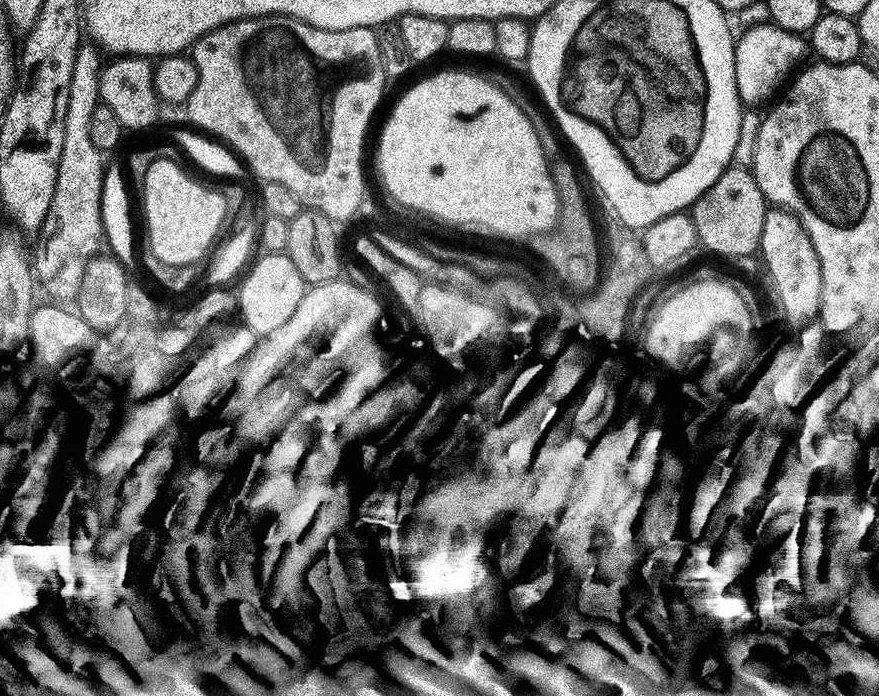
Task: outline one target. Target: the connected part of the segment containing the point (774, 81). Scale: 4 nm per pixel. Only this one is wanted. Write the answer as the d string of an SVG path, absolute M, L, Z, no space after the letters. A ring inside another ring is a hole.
M771 22L753 24L745 27L743 31L735 41L734 74L738 94L745 105L760 106L756 104L762 103L763 100L771 101L785 87L789 77L797 71L796 63L803 58L804 48L806 52L806 40L803 35L782 30Z

